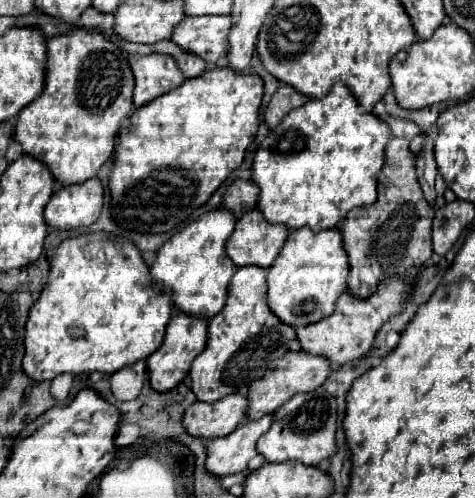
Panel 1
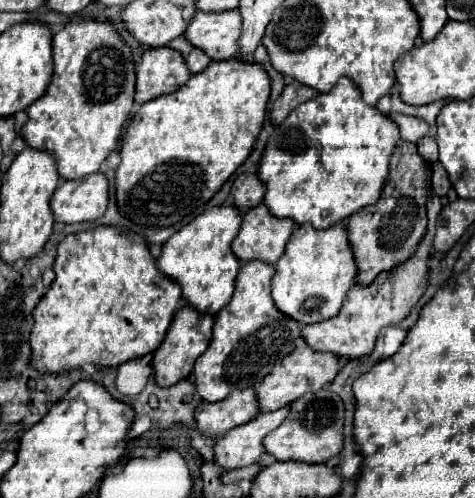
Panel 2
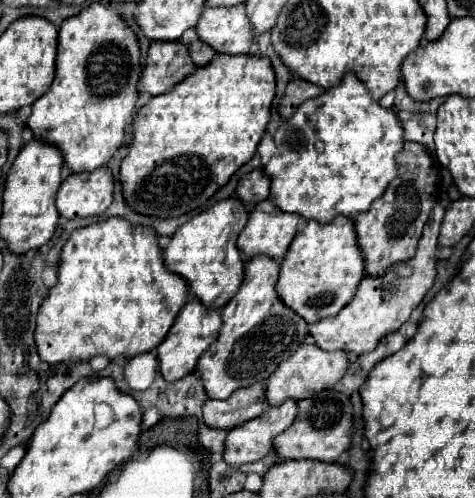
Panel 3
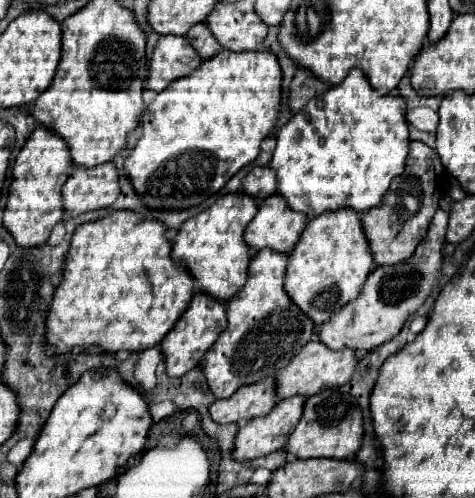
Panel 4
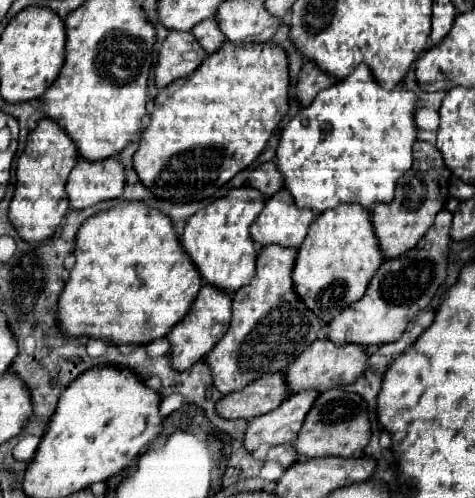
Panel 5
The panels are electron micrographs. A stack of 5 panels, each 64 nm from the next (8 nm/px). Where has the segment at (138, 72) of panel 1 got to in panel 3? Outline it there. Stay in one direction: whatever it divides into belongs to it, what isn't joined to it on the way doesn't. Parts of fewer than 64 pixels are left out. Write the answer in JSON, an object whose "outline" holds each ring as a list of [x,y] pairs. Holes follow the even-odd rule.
{"outline":[[[152,42],[140,78],[140,94],[164,94],[194,70],[196,64],[182,42]]]}

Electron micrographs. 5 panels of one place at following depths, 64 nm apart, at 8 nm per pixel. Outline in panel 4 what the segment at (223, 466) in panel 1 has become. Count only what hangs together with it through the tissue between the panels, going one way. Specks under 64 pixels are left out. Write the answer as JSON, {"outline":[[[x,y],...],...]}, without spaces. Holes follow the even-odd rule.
{"outline":[[[292,396],[278,402],[270,414],[262,418],[252,418],[240,426],[234,444],[236,460],[252,460],[268,452],[286,446],[290,432],[294,432],[302,412],[306,396]]]}

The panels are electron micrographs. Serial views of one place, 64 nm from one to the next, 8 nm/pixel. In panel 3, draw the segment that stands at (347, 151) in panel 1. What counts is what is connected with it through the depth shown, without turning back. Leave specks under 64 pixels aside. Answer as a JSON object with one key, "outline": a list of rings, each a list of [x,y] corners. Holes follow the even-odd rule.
{"outline":[[[348,72],[342,82],[324,94],[306,100],[296,114],[286,120],[274,134],[278,156],[272,156],[264,166],[270,176],[270,200],[284,212],[300,214],[306,220],[330,222],[334,216],[356,216],[366,212],[376,198],[380,198],[386,186],[396,178],[398,164],[396,154],[404,148],[404,128],[394,108],[380,106],[368,92],[366,84],[356,74]]]}

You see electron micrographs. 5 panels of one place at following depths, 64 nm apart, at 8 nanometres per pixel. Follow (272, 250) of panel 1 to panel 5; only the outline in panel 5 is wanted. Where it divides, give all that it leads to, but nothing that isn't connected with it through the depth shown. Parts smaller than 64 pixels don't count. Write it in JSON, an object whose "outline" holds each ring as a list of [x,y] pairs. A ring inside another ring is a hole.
{"outline":[[[282,188],[266,200],[264,212],[256,218],[250,232],[260,246],[300,246],[316,216],[308,208],[296,208],[288,190]]]}

